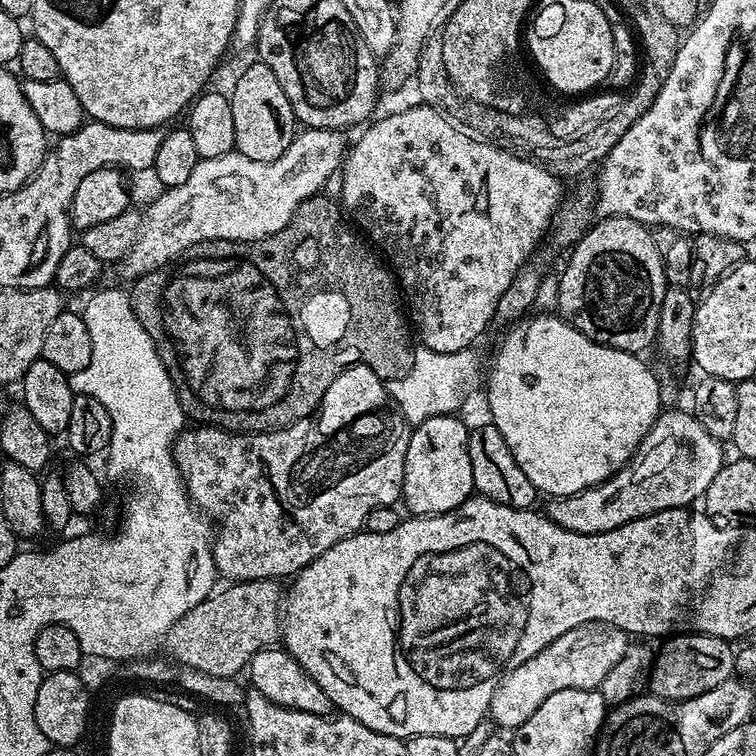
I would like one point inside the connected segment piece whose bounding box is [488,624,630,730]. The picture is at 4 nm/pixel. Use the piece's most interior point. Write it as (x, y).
(579, 660)

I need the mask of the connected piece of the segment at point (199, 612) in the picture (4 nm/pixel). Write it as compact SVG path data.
M241 580L213 591L201 604L194 606L170 629L166 637L168 652L177 665L193 667L206 674L236 678L247 669L258 650L271 648L282 636L282 588L274 580Z

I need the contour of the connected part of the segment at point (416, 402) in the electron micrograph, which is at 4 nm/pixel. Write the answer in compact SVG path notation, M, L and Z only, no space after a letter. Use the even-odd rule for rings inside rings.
M420 346L414 351L414 366L406 378L398 378L388 384L392 401L400 407L400 412L415 426L426 422L426 418L450 416L459 413L464 399L476 388L476 379L481 379L482 368L476 365L475 351L463 348L457 352L439 352Z

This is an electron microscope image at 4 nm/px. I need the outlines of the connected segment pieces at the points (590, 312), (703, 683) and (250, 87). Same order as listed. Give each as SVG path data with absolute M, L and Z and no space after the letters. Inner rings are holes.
M605 216L597 219L595 223L589 227L588 231L571 245L568 256L568 265L565 266L564 272L559 273L560 285L558 286L558 312L567 324L573 324L582 334L586 334L586 338L590 338L594 342L598 342L602 346L610 346L617 348L623 352L643 353L643 348L652 348L657 343L656 331L659 324L659 310L662 307L662 298L666 289L666 281L664 279L664 271L662 270L662 258L658 254L658 246L654 242L652 232L648 225L642 222L634 222L634 218L622 218L621 216Z
M694 632L673 635L661 644L664 645L661 646L660 652L658 648L652 662L651 695L663 700L689 700L698 698L702 694L706 694L706 690L714 690L714 686L733 679L736 671L736 652L733 645L727 640L717 636L705 636L703 632Z
M259 62L246 65L230 91L230 99L234 110L235 151L254 158L254 162L274 162L274 158L280 157L286 146L290 146L298 131L290 98L286 98L286 90L282 90L278 78L274 78L274 70Z

